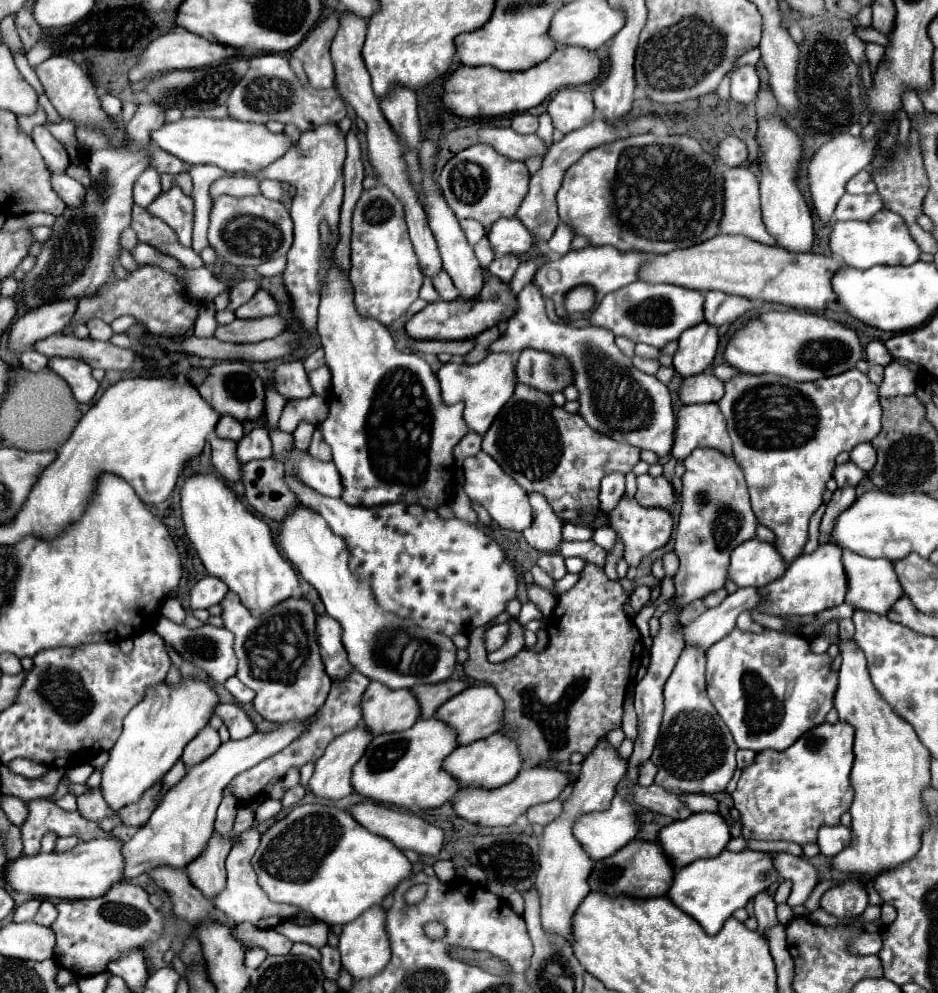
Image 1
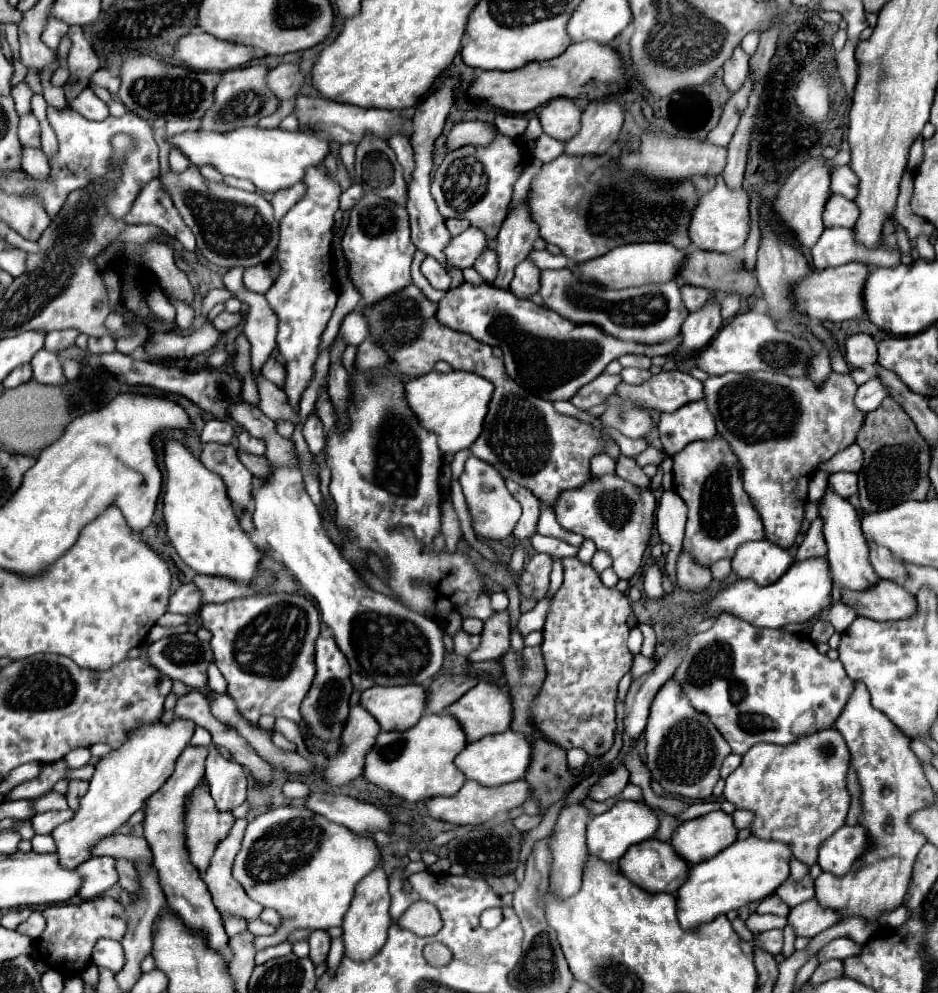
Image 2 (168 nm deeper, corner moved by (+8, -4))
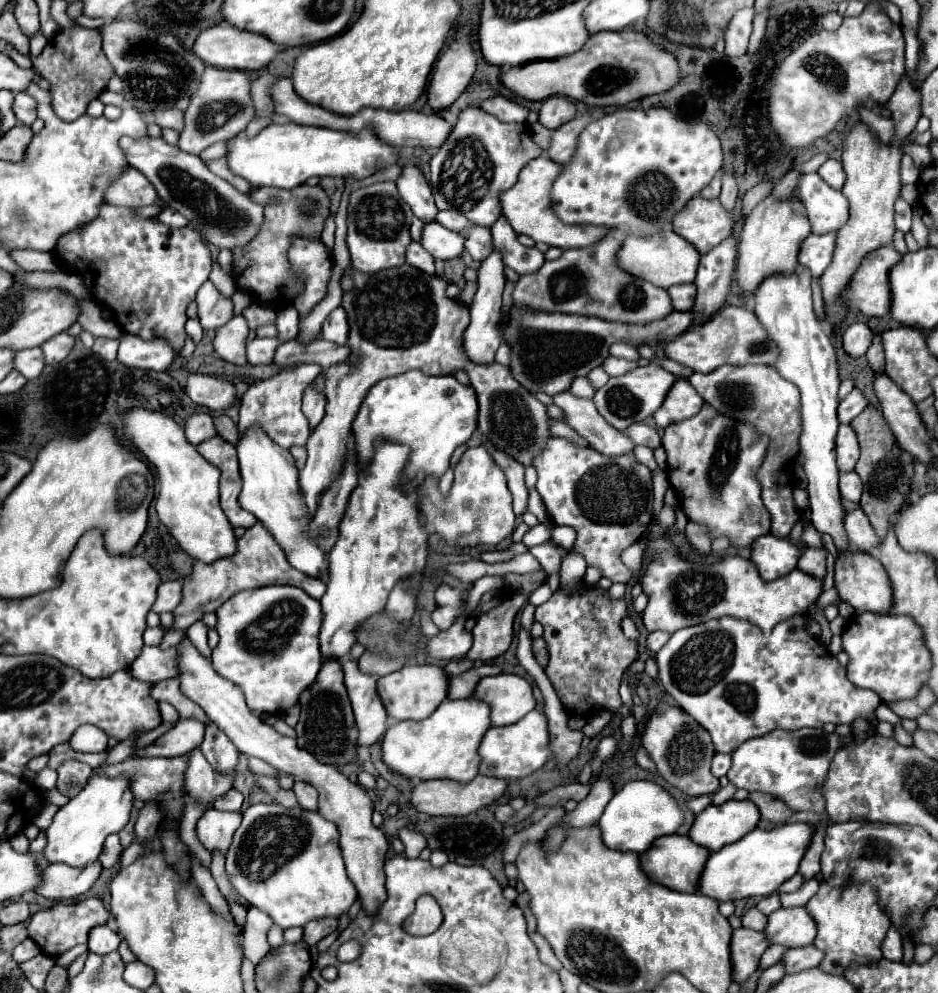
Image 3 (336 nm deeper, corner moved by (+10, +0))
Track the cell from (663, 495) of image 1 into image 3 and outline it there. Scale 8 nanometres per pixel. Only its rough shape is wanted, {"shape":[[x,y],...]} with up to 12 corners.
{"shape":[[570,390],[552,396],[586,442],[606,456],[634,450],[590,398]]}

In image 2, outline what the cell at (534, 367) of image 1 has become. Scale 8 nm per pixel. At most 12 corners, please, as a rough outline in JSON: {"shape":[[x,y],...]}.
{"shape":[[464,282],[436,320],[500,346],[508,376],[570,400],[624,354],[672,354],[572,324],[488,282]]}

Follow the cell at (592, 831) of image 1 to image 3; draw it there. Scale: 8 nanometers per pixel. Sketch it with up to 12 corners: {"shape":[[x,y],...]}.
{"shape":[[626,782],[598,826],[608,848],[642,854],[676,834],[684,812],[668,790]]}

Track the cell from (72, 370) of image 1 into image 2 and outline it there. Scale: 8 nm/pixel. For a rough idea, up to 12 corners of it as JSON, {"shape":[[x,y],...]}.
{"shape":[[40,350],[32,358],[34,380],[64,386],[58,354]]}

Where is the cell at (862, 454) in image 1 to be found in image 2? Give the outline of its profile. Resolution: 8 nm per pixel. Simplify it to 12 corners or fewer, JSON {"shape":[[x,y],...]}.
{"shape":[[858,444],[832,456],[820,466],[834,472],[860,472],[862,450]]}

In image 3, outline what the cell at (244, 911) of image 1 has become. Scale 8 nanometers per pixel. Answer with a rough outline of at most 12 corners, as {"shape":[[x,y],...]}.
{"shape":[[210,808],[196,824],[202,846],[226,854],[240,812]]}

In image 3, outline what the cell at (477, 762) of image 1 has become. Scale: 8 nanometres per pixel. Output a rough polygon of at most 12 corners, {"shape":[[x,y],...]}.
{"shape":[[544,712],[494,726],[480,744],[480,774],[524,778],[548,758]]}

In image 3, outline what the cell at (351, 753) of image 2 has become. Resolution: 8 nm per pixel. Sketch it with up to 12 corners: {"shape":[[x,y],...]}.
{"shape":[[342,662],[360,730],[358,744],[382,738],[388,718],[376,690],[380,676]]}

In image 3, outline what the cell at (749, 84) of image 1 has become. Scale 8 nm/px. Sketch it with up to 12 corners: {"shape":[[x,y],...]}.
{"shape":[[754,8],[738,10],[724,34],[728,56],[744,56]]}

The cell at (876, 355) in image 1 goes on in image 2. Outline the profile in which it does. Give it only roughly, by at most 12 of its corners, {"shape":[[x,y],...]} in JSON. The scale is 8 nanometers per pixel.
{"shape":[[868,334],[846,340],[846,362],[874,366],[876,342]]}

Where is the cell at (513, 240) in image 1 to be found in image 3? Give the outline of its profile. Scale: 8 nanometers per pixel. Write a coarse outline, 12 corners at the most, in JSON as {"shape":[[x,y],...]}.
{"shape":[[424,224],[422,246],[438,260],[458,258],[464,234]]}

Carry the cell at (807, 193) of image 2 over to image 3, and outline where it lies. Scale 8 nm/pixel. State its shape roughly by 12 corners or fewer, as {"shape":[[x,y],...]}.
{"shape":[[768,196],[746,218],[736,284],[790,276],[810,234],[802,204]]}

